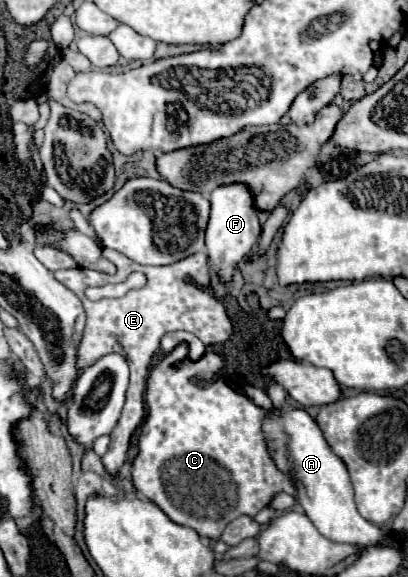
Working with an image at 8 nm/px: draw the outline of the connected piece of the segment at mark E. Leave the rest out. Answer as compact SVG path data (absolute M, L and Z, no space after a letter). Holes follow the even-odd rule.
M109 248L103 250L103 256L117 266L115 276L103 274L97 270L87 270L87 268L73 268L73 270L55 272L55 278L61 284L65 284L71 292L75 292L85 306L87 326L85 326L83 340L79 344L79 366L85 368L97 360L97 338L101 332L107 332L107 334L117 336L119 344L123 346L127 364L131 368L131 380L129 380L127 400L125 400L121 418L111 432L111 444L109 444L105 456L101 456L101 462L103 462L107 474L117 478L121 466L127 460L127 448L129 448L131 434L135 432L135 428L141 424L141 420L145 416L145 400L143 400L145 384L147 384L147 376L149 376L151 358L159 348L159 340L167 332L185 330L185 332L193 332L203 344L219 344L229 338L231 322L225 314L223 304L217 302L217 298L213 294L211 268L209 268L205 252L197 252L193 256L187 256L185 260L179 260L177 264L169 264L169 266L141 266L141 264L129 260L127 256L121 256L121 252L113 252ZM135 270L145 272L145 276L147 276L145 288L129 290L123 298L103 298L99 302L91 302L85 298L87 286L105 286L105 284L125 282L127 276ZM197 286L205 286L205 290L197 288Z

